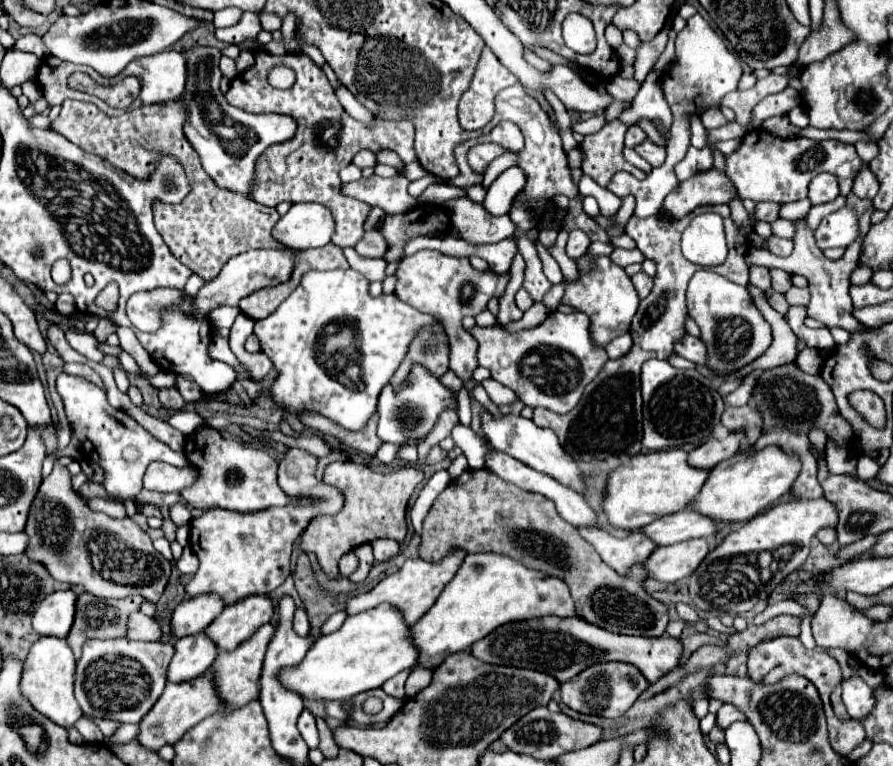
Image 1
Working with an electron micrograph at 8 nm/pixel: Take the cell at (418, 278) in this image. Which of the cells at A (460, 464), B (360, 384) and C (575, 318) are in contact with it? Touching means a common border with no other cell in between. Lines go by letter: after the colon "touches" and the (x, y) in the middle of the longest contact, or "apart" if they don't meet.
A: apart
B: touches (415, 307)
C: touches (477, 346)

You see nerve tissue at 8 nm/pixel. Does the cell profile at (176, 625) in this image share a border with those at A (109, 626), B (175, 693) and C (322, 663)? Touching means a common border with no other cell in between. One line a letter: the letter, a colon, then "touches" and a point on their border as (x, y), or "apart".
A: apart
B: apart
C: apart

